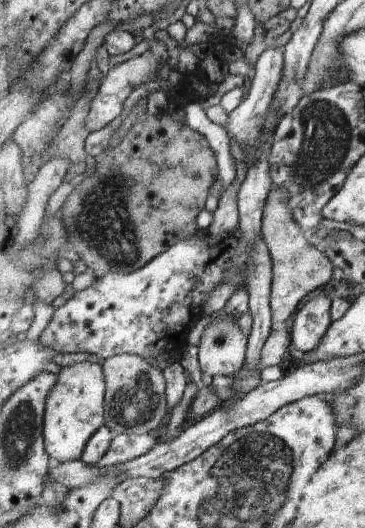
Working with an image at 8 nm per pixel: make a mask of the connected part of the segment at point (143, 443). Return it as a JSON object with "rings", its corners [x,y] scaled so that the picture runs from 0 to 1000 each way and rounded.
{"rings":[[[422,818],[370,824],[323,824],[307,835],[299,854],[260,881],[274,886],[342,877],[392,866],[436,839]]]}

